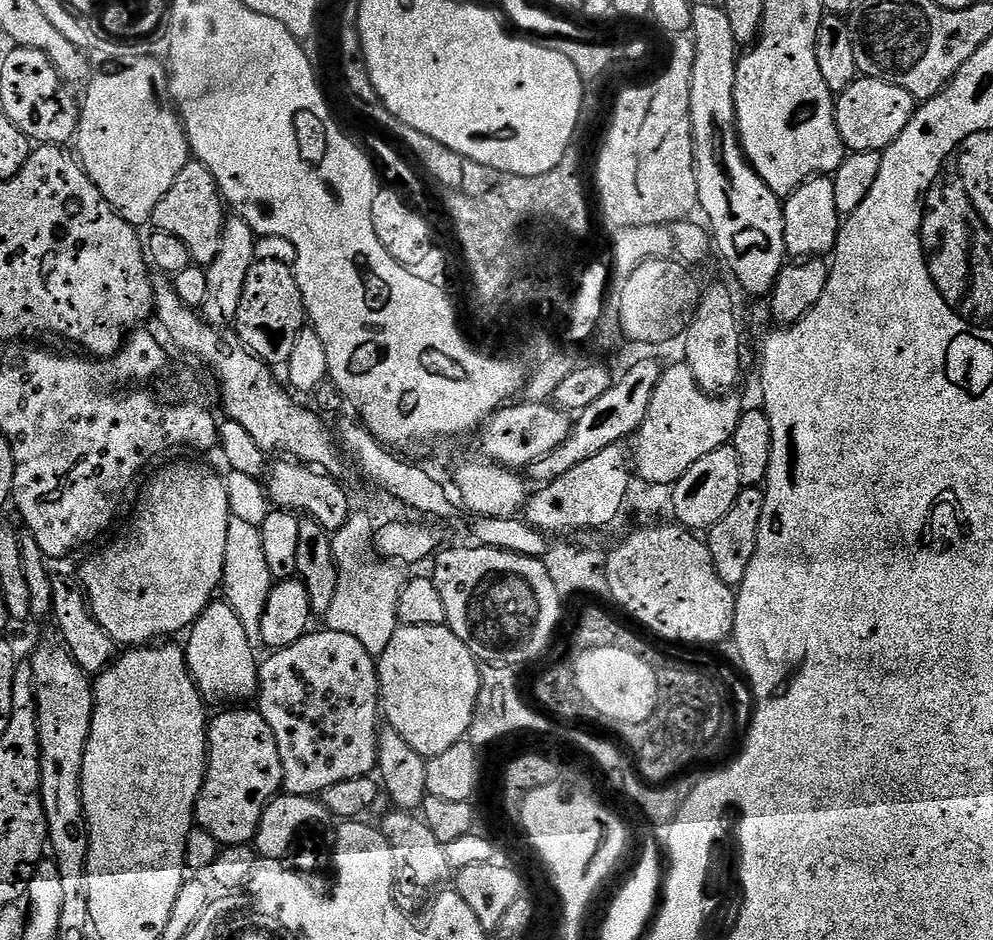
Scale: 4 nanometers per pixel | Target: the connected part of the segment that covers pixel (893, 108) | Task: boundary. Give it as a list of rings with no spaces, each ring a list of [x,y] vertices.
[[[857,78],[845,92],[835,97],[836,101],[836,125],[838,134],[842,138],[845,149],[848,152],[879,152],[883,153],[906,130],[906,126],[912,121],[918,107],[918,101],[910,93],[902,90],[902,86],[894,86],[885,80],[869,80]]]

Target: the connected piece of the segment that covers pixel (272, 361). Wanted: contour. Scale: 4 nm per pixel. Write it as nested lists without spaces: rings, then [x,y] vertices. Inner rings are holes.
[[[261,236],[257,239],[254,262],[250,266],[250,274],[246,274],[242,306],[238,306],[234,332],[249,352],[269,366],[287,365],[290,353],[294,351],[294,342],[306,326],[295,267],[296,251],[290,242],[286,242],[286,238]]]

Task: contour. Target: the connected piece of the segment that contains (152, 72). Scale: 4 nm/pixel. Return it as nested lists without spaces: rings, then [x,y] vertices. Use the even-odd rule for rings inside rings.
[[[144,54],[141,60],[136,60],[133,64],[128,64],[125,68],[120,68],[117,72],[104,72],[101,76],[93,75],[87,81],[88,97],[82,100],[80,104],[80,124],[76,128],[74,137],[74,148],[78,153],[80,165],[86,170],[86,174],[94,182],[94,186],[98,186],[98,190],[102,194],[102,198],[106,198],[106,202],[110,202],[110,206],[118,215],[126,222],[137,226],[146,225],[151,221],[154,214],[154,206],[158,206],[158,202],[162,202],[162,198],[166,198],[166,190],[170,190],[170,186],[174,186],[174,181],[178,178],[178,174],[182,174],[182,166],[190,163],[190,149],[188,146],[188,136],[184,132],[184,122],[180,119],[180,113],[174,103],[174,97],[170,91],[170,73],[163,63],[160,64],[156,60],[151,60],[151,55]]]

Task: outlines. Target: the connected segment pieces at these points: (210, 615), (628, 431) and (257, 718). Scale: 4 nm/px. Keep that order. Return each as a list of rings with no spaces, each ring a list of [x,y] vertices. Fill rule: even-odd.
[[[214,600],[208,604],[203,614],[189,629],[190,638],[185,643],[185,656],[192,680],[196,683],[201,696],[207,701],[248,702],[259,691],[259,663],[254,652],[255,647],[246,637],[242,622],[227,601]]]
[[[652,359],[639,363],[629,372],[624,372],[621,380],[619,377],[610,386],[610,390],[606,390],[606,394],[598,398],[598,402],[586,406],[586,410],[575,417],[572,433],[562,446],[546,454],[546,458],[535,460],[530,465],[526,472],[527,479],[537,480],[535,483],[540,486],[549,484],[562,474],[566,474],[566,470],[578,466],[578,462],[586,462],[586,458],[594,458],[594,454],[606,450],[606,446],[614,446],[635,437],[646,418],[646,410],[650,410],[650,398],[654,398],[654,390],[660,381],[661,371],[661,361]]]
[[[232,706],[227,710],[229,712],[220,712],[217,716],[215,713],[208,725],[208,771],[204,774],[200,797],[196,799],[195,823],[222,846],[251,845],[266,806],[281,791],[284,782],[282,758],[274,734],[270,726],[266,726],[266,718],[262,718],[260,711],[252,709],[251,712],[248,706]]]

